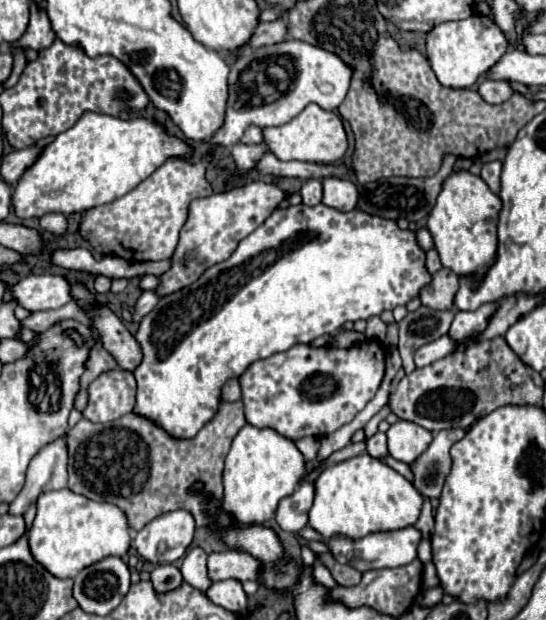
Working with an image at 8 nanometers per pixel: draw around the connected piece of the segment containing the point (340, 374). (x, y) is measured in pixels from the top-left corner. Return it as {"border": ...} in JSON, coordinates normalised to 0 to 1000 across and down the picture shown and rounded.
{"border":[[[665,550],[639,563],[617,560],[573,560],[573,556],[537,556],[518,569],[504,569],[489,579],[460,585],[438,608],[441,647],[449,656],[449,673],[463,689],[496,689],[518,705],[544,711],[555,705],[595,705],[617,695],[625,685],[639,682],[690,634],[705,605],[709,560],[694,550]]]}

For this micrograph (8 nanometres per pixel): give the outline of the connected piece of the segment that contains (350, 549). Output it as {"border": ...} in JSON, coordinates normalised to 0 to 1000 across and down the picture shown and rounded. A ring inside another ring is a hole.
{"border":[[[562,847],[559,853],[551,853],[548,860],[551,860],[559,869],[566,869],[566,873],[592,873],[592,876],[603,882],[606,895],[610,895],[621,908],[643,911],[643,915],[650,915],[650,918],[661,921],[661,924],[679,921],[679,918],[731,915],[731,911],[753,908],[753,905],[760,902],[760,895],[764,895],[764,879],[767,879],[767,873],[771,873],[771,860],[767,860],[760,850],[742,850],[742,853],[727,853],[727,856],[712,856],[712,860],[679,860],[679,863],[665,866],[665,869],[654,869],[654,873],[647,873],[647,869],[639,869],[639,866],[625,866],[625,863],[595,869],[595,866],[588,866],[588,863],[584,863],[573,850],[566,850],[566,847]]]}

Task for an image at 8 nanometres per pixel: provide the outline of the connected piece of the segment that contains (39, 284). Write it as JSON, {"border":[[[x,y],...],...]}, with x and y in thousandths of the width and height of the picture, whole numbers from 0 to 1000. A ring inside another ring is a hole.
{"border":[[[75,440],[75,444],[49,444],[27,463],[20,463],[20,476],[31,492],[46,495],[49,502],[82,502],[82,498],[108,498],[119,489],[134,485],[126,473],[126,456],[112,444]]]}

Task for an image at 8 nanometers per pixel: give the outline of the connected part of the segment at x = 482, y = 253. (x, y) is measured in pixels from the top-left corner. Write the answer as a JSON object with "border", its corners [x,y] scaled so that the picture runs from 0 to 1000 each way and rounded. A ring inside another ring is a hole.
{"border":[[[859,276],[826,279],[786,347],[782,369],[793,379],[811,431],[841,447],[885,450],[910,415],[910,356],[918,340],[914,315],[899,311],[888,292]]]}

